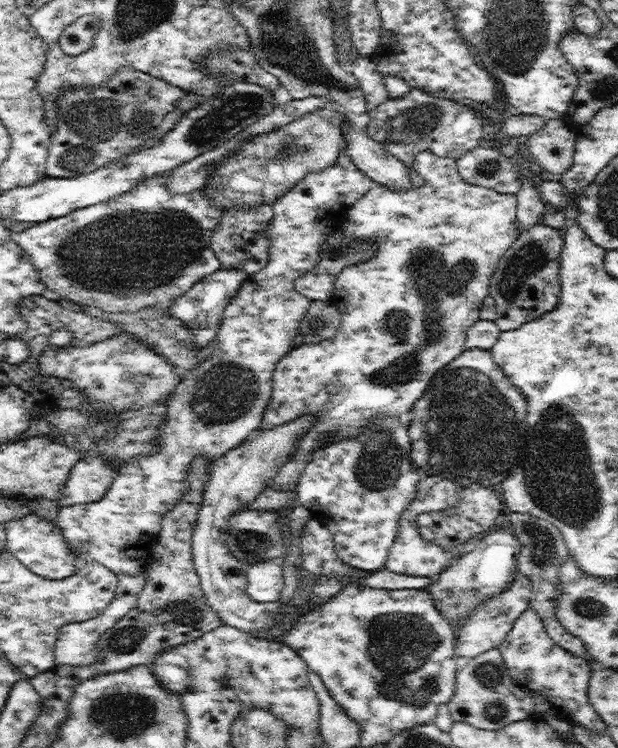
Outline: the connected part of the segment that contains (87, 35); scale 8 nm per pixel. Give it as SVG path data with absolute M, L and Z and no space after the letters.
M89 16L77 18L73 24L69 24L61 32L61 36L59 36L61 50L69 56L79 56L81 52L89 50L91 42L93 42L91 28L93 28L93 18L89 18Z

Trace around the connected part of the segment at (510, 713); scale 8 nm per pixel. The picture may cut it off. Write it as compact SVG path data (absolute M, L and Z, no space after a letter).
M497 648L461 662L457 668L455 692L447 706L453 722L465 722L477 730L501 730L511 722L529 720L537 708L533 696L515 686Z

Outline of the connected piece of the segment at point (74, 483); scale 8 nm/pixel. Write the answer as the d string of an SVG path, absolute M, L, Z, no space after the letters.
M101 456L81 458L69 472L69 480L63 488L63 496L55 500L59 508L97 502L105 496L111 482L115 480L117 470Z

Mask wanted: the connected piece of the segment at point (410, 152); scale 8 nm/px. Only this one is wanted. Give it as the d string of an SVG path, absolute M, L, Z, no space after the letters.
M411 88L403 98L389 98L387 102L381 102L381 106L369 110L369 118L371 122L365 128L367 138L379 142L385 150L399 158L409 174L413 174L411 160L423 150L433 152L439 158L451 158L457 162L463 154L483 144L481 134L485 122L475 110L471 110L467 104L453 100L449 102L447 98L419 88Z

